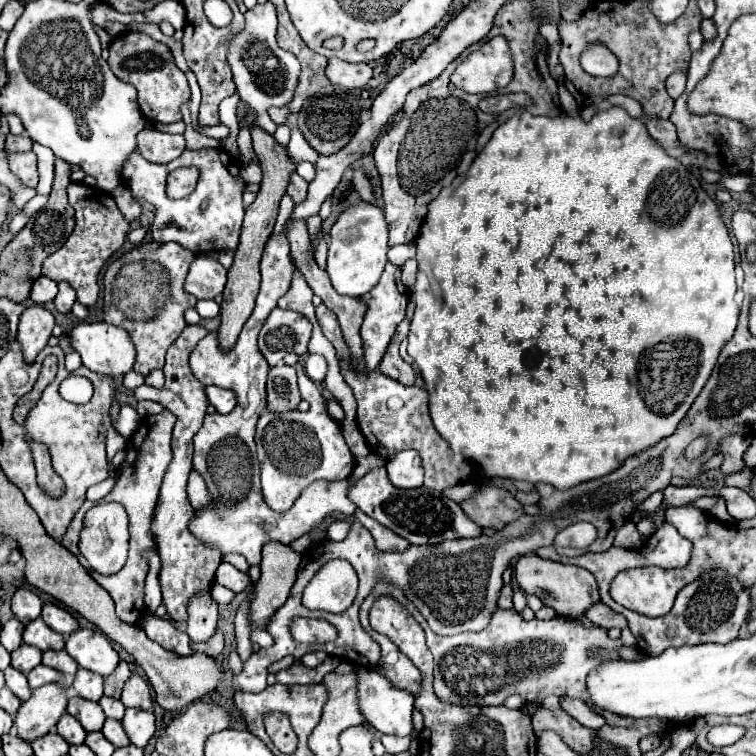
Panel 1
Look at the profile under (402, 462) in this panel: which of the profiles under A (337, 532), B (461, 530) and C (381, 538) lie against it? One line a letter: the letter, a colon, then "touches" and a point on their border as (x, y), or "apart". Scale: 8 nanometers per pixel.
A: apart
B: touches (396, 485)
C: apart

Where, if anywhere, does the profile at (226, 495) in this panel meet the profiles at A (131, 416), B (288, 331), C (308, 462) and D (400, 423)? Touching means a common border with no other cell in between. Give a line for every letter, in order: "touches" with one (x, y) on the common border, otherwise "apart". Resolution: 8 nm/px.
A: apart
B: touches (257, 339)
C: touches (302, 491)
D: touches (378, 454)

